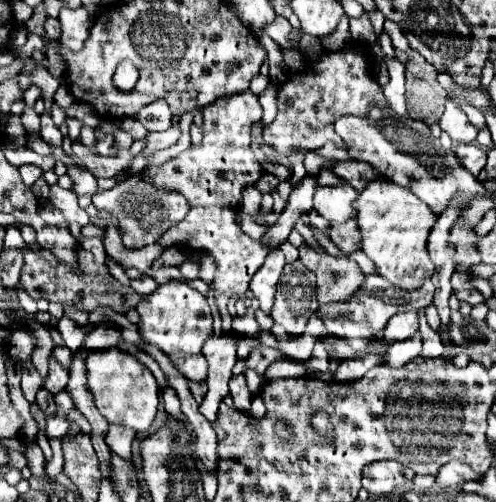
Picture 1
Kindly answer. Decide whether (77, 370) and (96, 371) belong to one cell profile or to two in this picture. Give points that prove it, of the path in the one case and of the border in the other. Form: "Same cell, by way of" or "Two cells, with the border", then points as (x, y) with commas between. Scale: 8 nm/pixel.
Two cells, with the border (85, 356), (88, 390), (90, 390), (91, 395), (93, 395), (96, 408), (98, 408), (98, 410), (101, 412), (103, 419), (106, 419), (109, 423)

